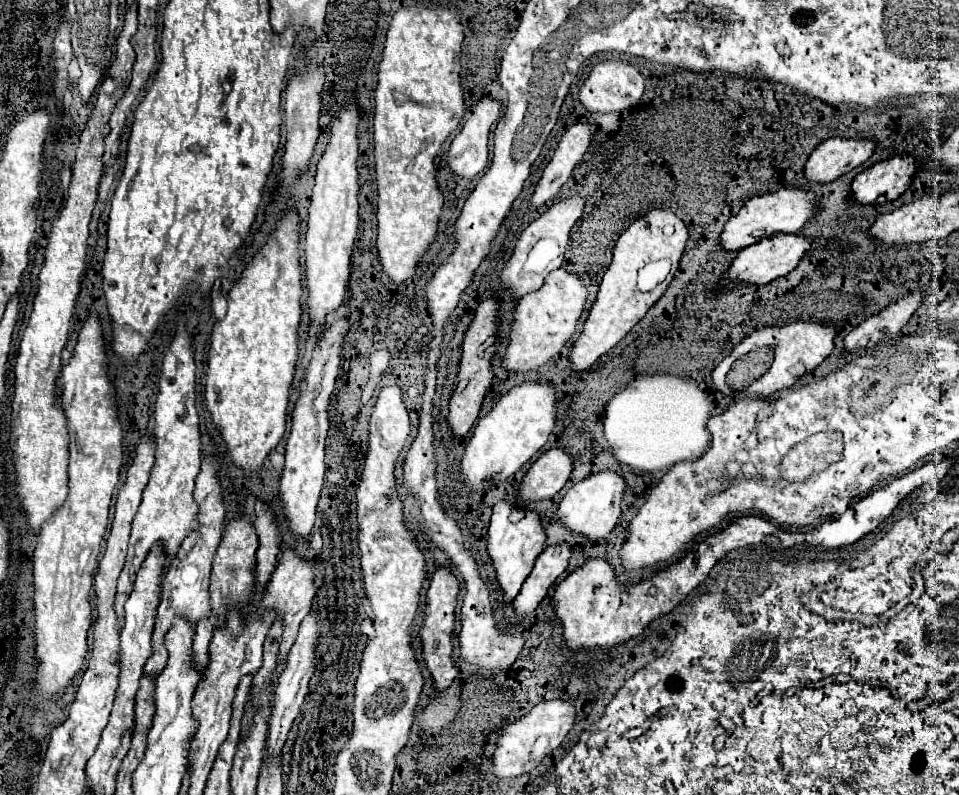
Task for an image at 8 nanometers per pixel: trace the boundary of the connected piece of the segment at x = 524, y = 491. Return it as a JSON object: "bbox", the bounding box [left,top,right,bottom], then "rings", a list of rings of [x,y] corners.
{"bbox":[516,450,572,502],"rings":[[[564,450],[544,452],[526,472],[522,482],[516,486],[516,498],[524,502],[536,502],[552,498],[568,482],[572,472],[572,458]]]}

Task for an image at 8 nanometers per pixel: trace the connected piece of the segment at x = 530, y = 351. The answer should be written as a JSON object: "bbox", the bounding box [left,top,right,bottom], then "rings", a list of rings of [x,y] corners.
{"bbox":[502,268,588,374],"rings":[[[564,268],[554,270],[540,290],[522,296],[516,304],[514,320],[510,324],[510,344],[504,350],[502,366],[512,374],[528,374],[530,370],[536,370],[552,360],[564,342],[574,334],[576,320],[582,314],[586,296],[588,292],[582,280]]]}

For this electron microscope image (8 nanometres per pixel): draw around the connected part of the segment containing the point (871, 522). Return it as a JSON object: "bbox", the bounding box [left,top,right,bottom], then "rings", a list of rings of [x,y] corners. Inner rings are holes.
{"bbox":[794,468,928,550],"rings":[[[918,468],[918,470],[914,470],[914,472],[908,472],[908,474],[904,474],[902,478],[896,478],[896,480],[892,480],[890,484],[886,484],[884,488],[874,490],[874,492],[868,494],[866,498],[858,500],[858,504],[854,504],[854,508],[850,508],[846,514],[842,514],[842,516],[838,516],[838,518],[834,518],[834,520],[830,520],[830,522],[826,522],[826,524],[822,524],[822,526],[818,526],[818,528],[812,530],[812,532],[794,534],[794,544],[804,544],[804,542],[806,542],[806,544],[810,544],[810,546],[822,546],[822,548],[826,548],[826,550],[850,546],[850,544],[854,544],[856,540],[864,538],[868,532],[872,532],[880,522],[884,522],[884,520],[894,512],[894,508],[900,504],[902,498],[906,498],[914,488],[922,486],[922,484],[926,484],[926,482],[928,482],[928,476],[926,476],[924,470]]]}

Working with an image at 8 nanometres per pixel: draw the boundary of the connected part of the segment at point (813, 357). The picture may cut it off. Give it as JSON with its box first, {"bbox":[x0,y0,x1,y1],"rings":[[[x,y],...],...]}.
{"bbox":[712,322,836,398],"rings":[[[794,322],[794,324],[786,324],[786,326],[772,326],[772,328],[762,328],[752,332],[748,338],[744,338],[728,358],[724,358],[712,372],[712,382],[714,388],[726,396],[734,396],[732,390],[726,386],[726,372],[732,368],[732,362],[736,362],[738,358],[746,356],[752,350],[760,350],[760,348],[770,348],[774,352],[774,360],[768,368],[768,372],[764,376],[760,376],[752,386],[748,386],[742,394],[744,396],[762,396],[762,398],[770,398],[776,392],[784,390],[784,388],[792,388],[804,374],[810,374],[826,356],[830,356],[830,352],[834,350],[834,336],[836,332],[832,328],[814,324],[814,322]]]}

